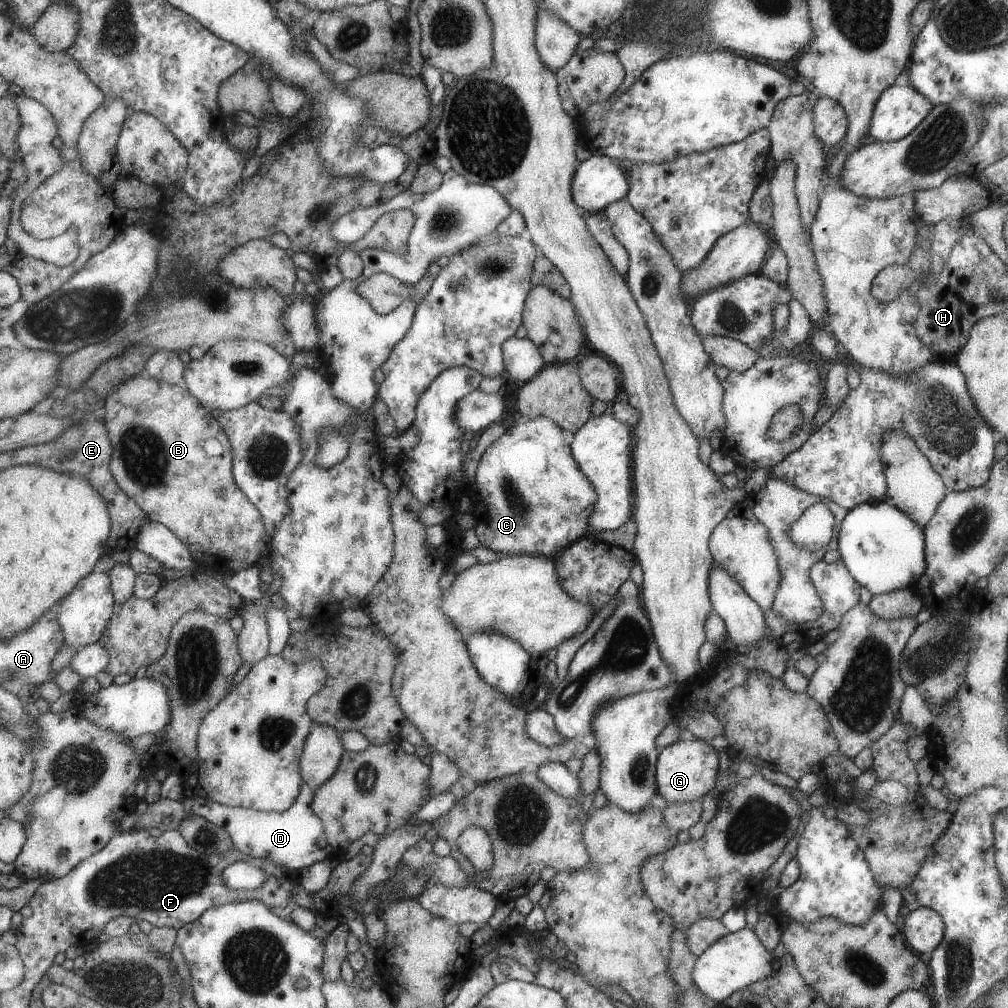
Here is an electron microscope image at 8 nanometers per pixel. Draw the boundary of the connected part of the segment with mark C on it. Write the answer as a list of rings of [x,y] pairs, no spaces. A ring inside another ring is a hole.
[[[547,417],[520,419],[513,427],[505,431],[495,443],[487,447],[487,450],[481,455],[477,463],[470,495],[474,506],[472,516],[475,519],[475,528],[473,527],[472,529],[477,535],[478,544],[507,555],[537,554],[539,556],[555,558],[563,549],[571,545],[573,541],[581,538],[581,534],[585,532],[585,528],[589,525],[588,518],[591,517],[593,505],[596,505],[596,491],[592,483],[589,482],[589,479],[580,471],[580,467],[577,466],[575,459],[572,457],[572,452],[569,452],[569,442],[567,442],[567,438],[563,434],[563,429]]]

